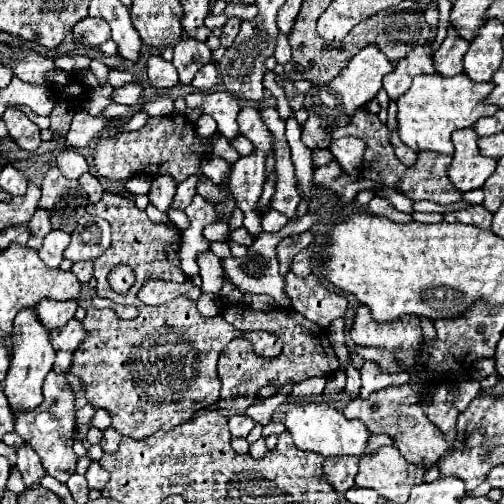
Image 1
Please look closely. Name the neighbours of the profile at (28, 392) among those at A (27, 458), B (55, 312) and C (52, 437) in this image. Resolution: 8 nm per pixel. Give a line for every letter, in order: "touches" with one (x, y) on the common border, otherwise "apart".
A: apart
B: touches (39, 321)
C: touches (42, 396)

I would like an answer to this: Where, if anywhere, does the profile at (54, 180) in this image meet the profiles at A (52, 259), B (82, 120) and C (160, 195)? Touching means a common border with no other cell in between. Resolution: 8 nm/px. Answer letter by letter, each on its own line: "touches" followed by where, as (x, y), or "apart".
A: touches (62, 230)
B: apart
C: apart

